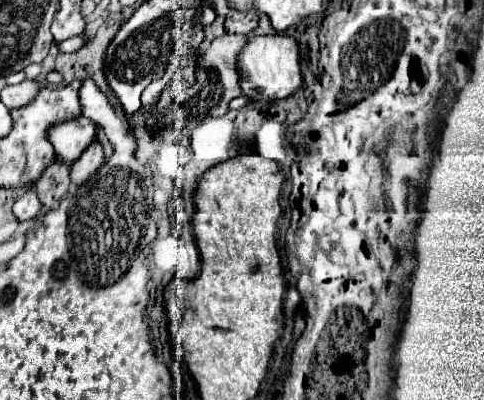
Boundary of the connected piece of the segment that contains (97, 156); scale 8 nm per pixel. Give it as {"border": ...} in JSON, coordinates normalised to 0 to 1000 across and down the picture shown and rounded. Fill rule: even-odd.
{"border":[[[194,350],[174,385],[149,410],[149,430],[145,430],[145,450],[153,460],[174,460],[190,435],[198,435],[198,425],[215,410],[215,375],[211,360],[202,350]]]}

